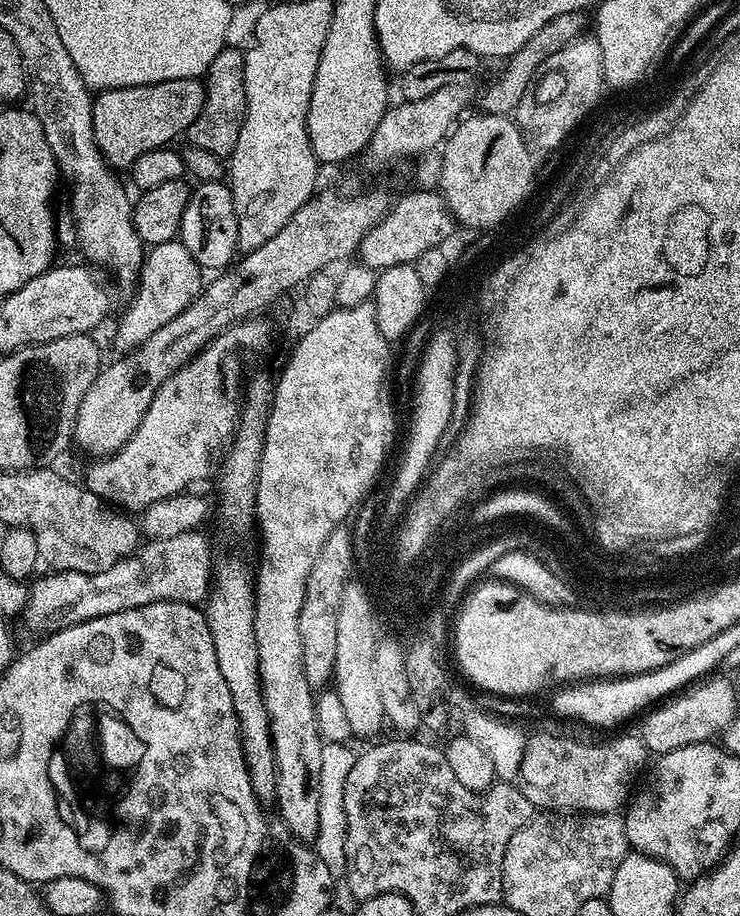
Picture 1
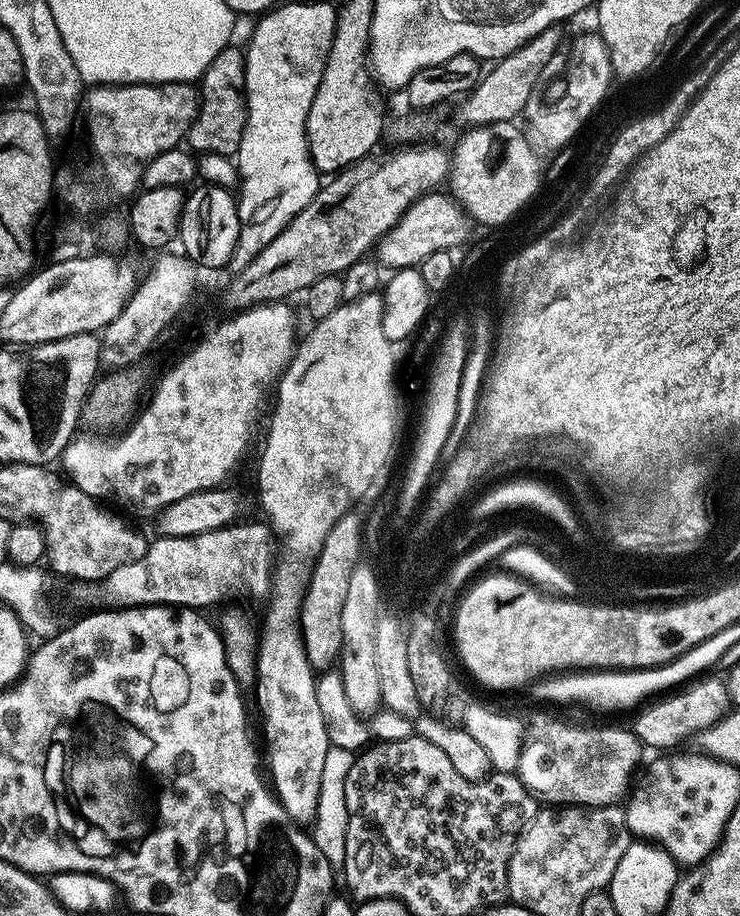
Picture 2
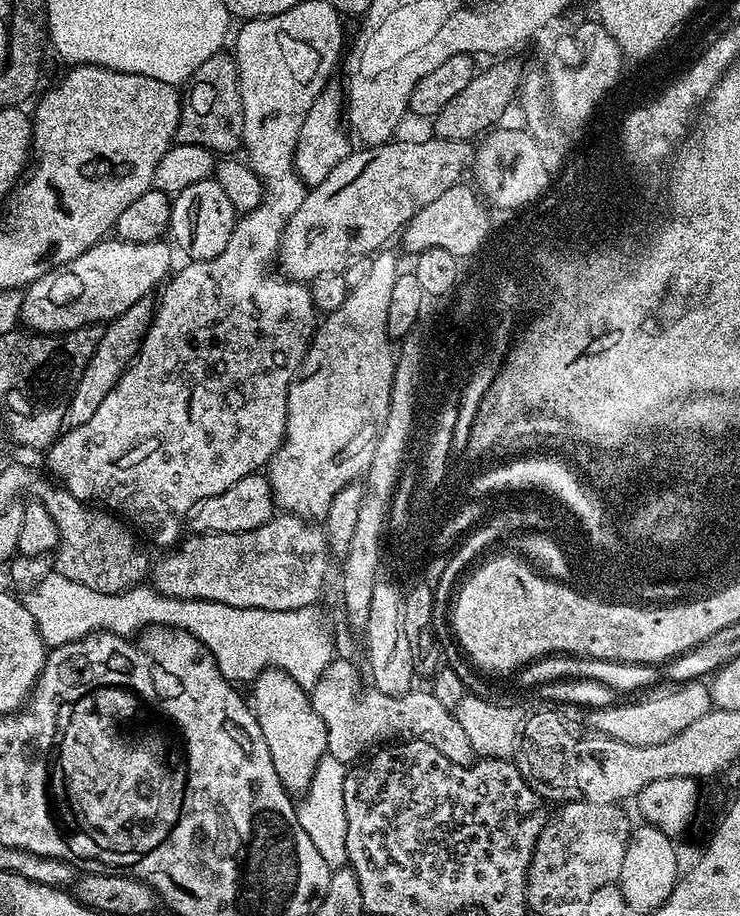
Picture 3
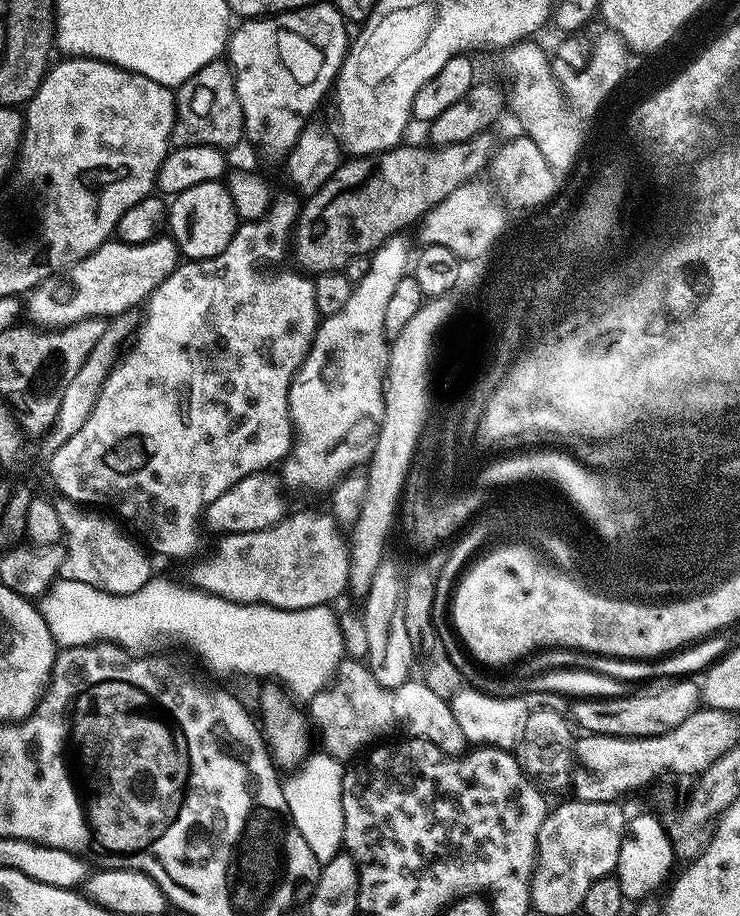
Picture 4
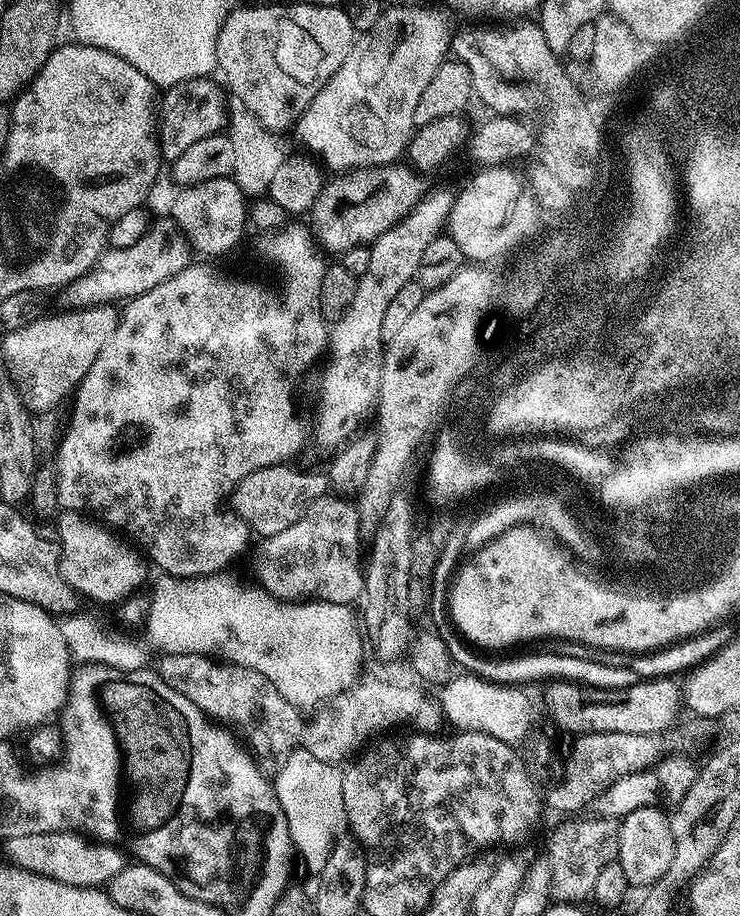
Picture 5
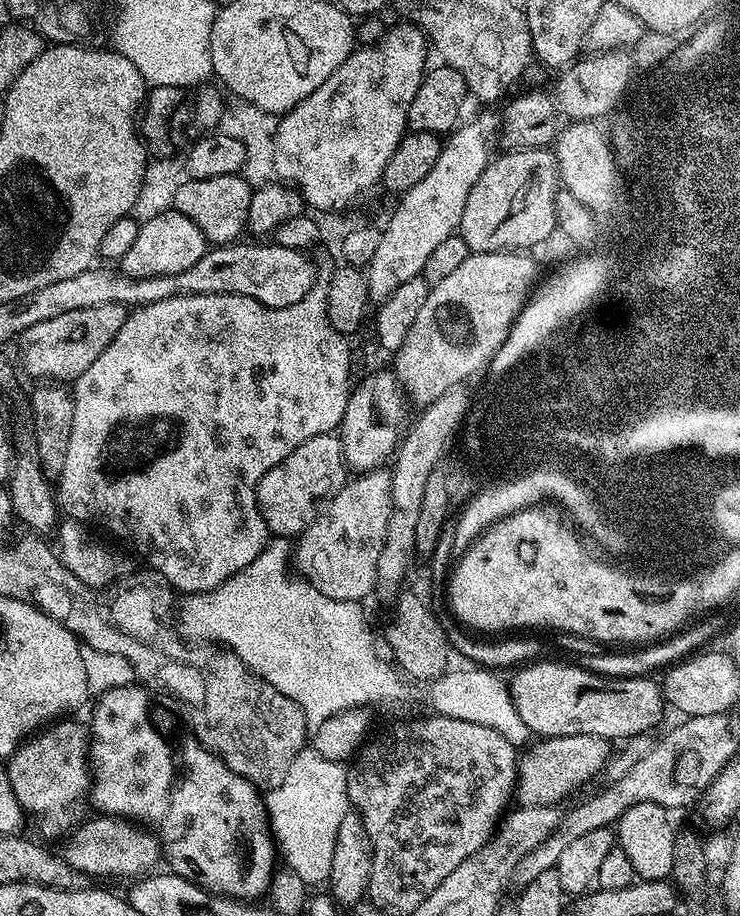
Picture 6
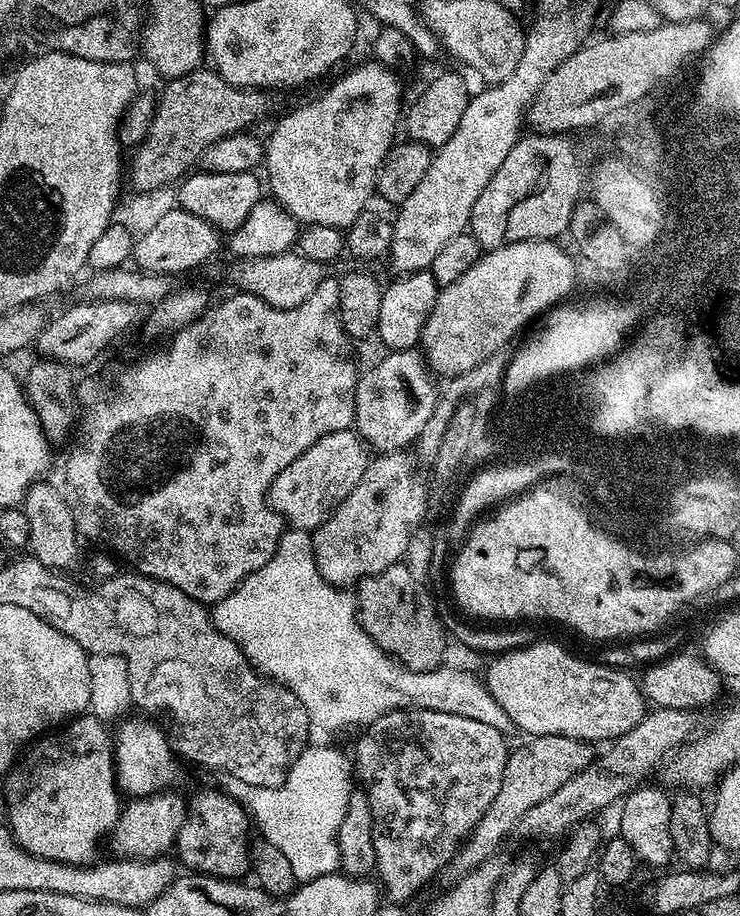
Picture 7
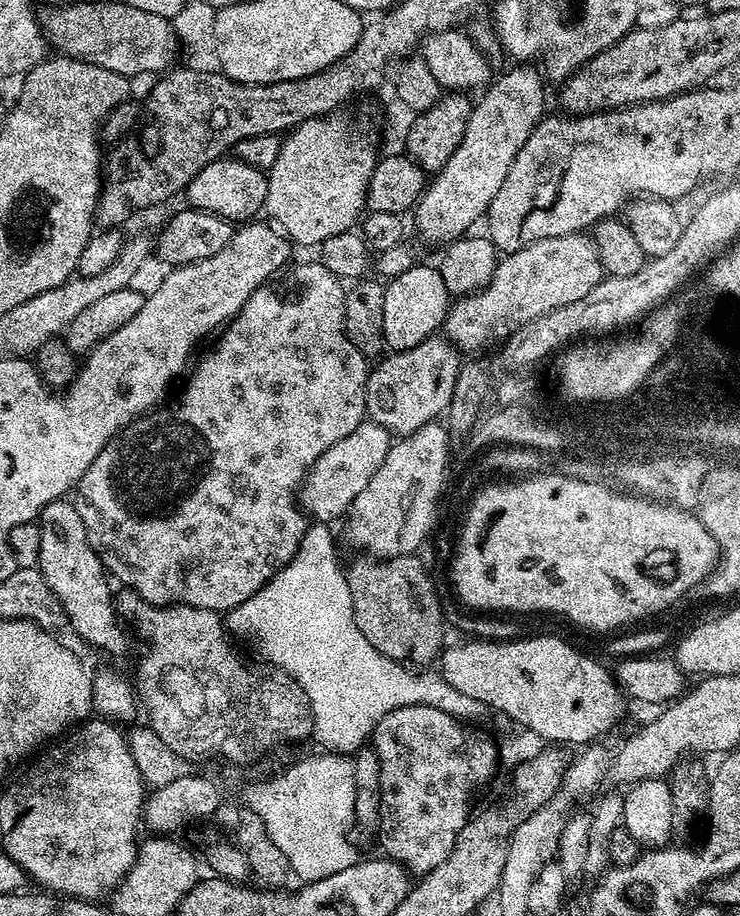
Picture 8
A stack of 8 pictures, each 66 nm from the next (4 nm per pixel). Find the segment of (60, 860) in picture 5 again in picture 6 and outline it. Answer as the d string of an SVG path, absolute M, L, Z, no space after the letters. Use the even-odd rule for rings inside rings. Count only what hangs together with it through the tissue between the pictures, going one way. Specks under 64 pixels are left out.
M97 815L97 820L87 819L67 837L62 857L75 872L83 876L132 876L139 877L153 871L156 863L161 863L162 849L159 839L147 827L139 823L109 816Z

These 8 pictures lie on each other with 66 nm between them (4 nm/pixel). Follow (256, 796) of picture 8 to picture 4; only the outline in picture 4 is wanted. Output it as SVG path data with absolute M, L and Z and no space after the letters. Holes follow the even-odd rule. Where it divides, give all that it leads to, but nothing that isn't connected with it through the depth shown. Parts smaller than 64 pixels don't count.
M327 754L309 755L308 759L283 781L284 797L294 826L306 838L306 846L321 865L330 858L341 855L344 843L344 819L342 818L342 778L346 768L341 761Z

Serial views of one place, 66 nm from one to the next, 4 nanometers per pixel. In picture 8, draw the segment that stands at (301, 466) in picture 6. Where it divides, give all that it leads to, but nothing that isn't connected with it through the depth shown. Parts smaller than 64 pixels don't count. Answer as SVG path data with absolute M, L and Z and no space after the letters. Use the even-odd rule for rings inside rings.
M365 422L358 425L346 438L334 442L314 462L314 466L298 489L298 503L305 513L316 522L333 522L345 515L351 508L354 498L366 490L370 478L378 474L378 466L386 462L390 447L390 434L381 424Z

